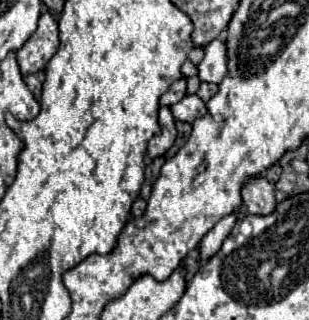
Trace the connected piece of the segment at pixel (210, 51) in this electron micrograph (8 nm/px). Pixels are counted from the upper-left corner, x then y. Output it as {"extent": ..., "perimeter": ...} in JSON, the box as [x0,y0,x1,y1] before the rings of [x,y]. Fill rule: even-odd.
{"extent":[197,40,227,84],"perimeter":[[[213,40],[205,46],[205,56],[197,64],[197,76],[201,82],[219,84],[227,72],[227,50],[223,40]]]}

